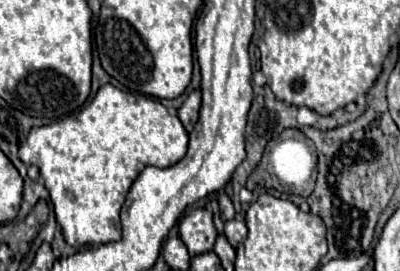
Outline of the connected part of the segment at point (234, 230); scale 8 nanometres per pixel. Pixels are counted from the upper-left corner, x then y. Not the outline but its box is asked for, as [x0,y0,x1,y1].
[224,218,248,248]

